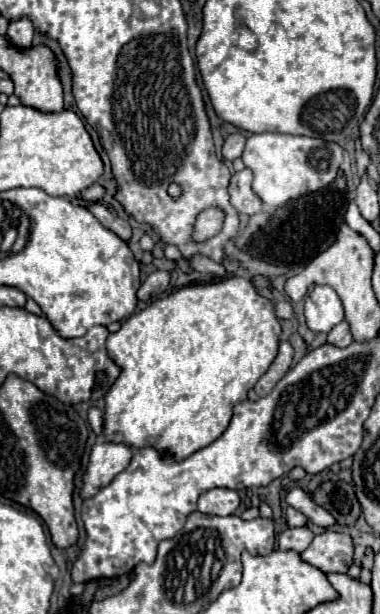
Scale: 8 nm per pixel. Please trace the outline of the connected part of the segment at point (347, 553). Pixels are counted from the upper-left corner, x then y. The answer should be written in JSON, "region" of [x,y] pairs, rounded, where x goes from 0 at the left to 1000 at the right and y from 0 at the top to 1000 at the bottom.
{"region":[[[855,863],[850,870],[834,870],[824,876],[813,893],[792,899],[792,906],[855,935],[908,935],[929,919],[929,896],[934,889],[918,870]]]}

